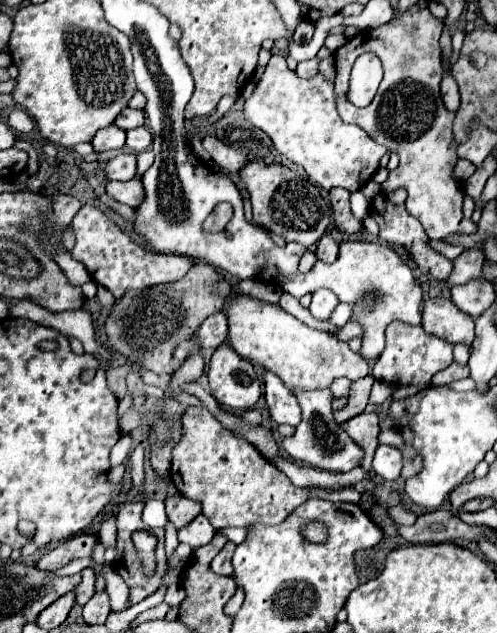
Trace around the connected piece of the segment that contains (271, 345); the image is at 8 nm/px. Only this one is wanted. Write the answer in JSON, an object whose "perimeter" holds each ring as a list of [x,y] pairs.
{"perimeter":[[[233,297],[227,303],[229,317],[229,341],[231,347],[281,377],[281,381],[293,389],[321,389],[337,377],[349,377],[353,381],[369,373],[369,363],[359,353],[353,353],[345,341],[331,337],[325,331],[317,331],[289,315],[279,305],[263,303],[251,297]]]}

